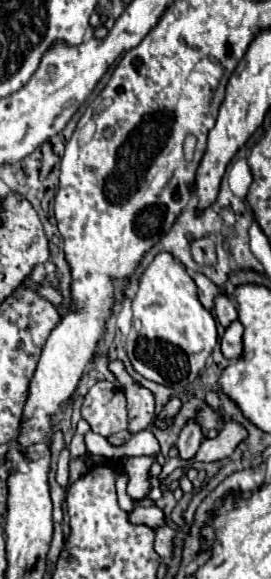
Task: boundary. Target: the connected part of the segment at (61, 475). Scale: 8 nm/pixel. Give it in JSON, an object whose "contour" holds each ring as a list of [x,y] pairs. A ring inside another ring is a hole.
{"contour":[[[63,448],[59,456],[59,464],[57,464],[57,482],[63,488],[67,486],[67,478],[69,478],[69,460],[71,460],[69,448]]]}

